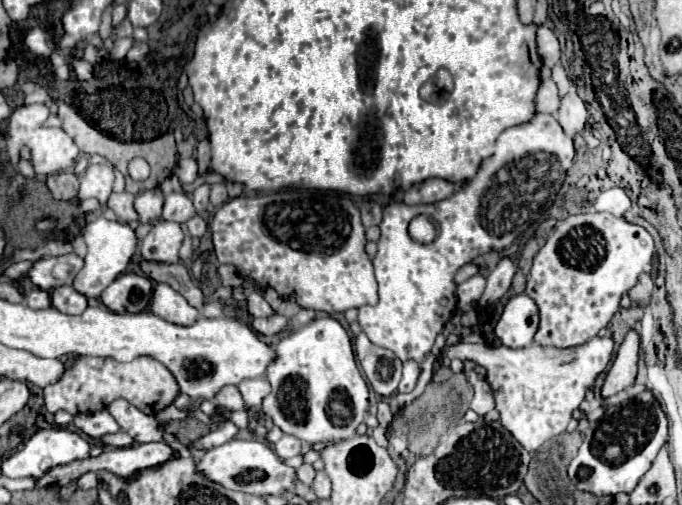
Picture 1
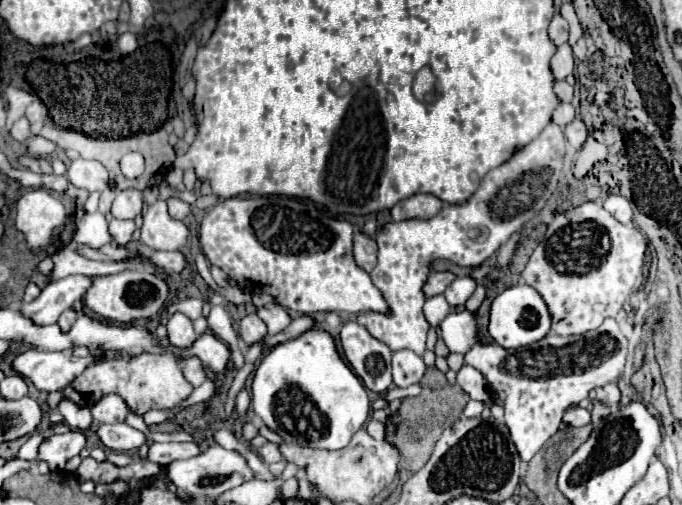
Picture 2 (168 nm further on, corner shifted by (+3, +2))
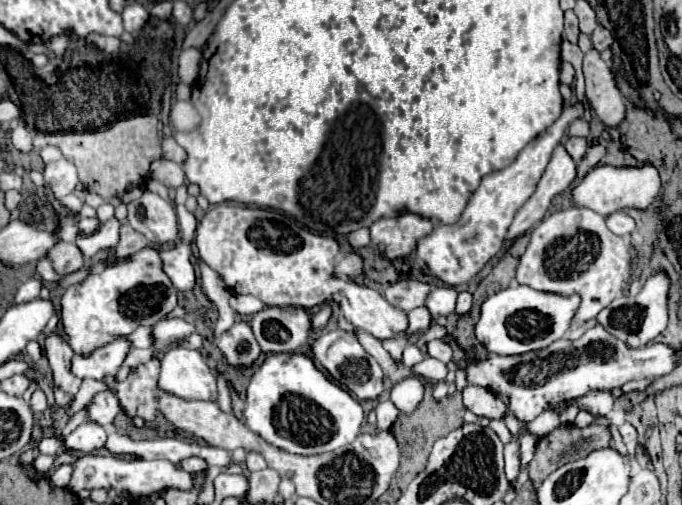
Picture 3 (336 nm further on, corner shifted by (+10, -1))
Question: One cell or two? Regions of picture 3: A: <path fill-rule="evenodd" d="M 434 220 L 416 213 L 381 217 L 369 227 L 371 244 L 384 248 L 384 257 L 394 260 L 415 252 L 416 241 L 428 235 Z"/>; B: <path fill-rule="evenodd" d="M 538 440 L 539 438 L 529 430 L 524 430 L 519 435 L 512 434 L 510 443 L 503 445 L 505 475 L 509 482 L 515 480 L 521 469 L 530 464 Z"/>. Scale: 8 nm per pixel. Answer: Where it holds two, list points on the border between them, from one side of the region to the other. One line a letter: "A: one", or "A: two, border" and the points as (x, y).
A: one
B: two, border (518, 435), (519, 452), (521, 468)

